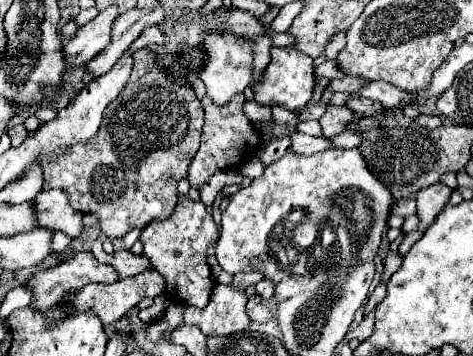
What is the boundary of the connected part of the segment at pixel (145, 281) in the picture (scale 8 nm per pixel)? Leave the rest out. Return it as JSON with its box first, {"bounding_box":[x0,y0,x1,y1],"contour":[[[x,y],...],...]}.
{"bounding_box":[71,270,165,326],"contour":[[[145,270],[137,276],[131,278],[123,278],[117,280],[113,284],[87,284],[75,298],[75,302],[71,304],[71,310],[75,312],[87,312],[87,310],[95,310],[97,316],[101,316],[103,324],[109,326],[113,322],[117,322],[121,316],[125,316],[133,306],[137,306],[143,298],[157,298],[159,294],[165,292],[165,284],[163,278],[159,276],[159,272],[155,270]]]}

